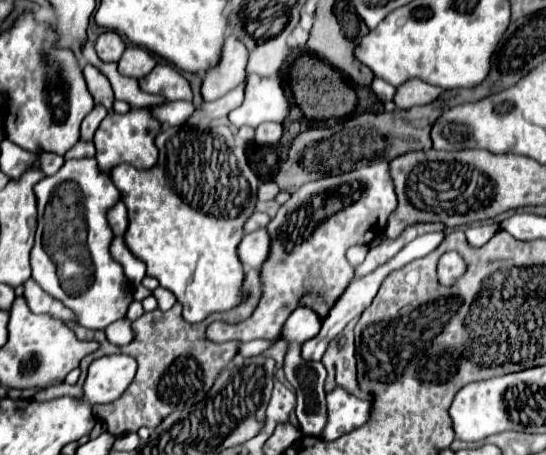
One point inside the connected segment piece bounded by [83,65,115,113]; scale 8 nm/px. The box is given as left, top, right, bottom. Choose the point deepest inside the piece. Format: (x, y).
(98, 84)

